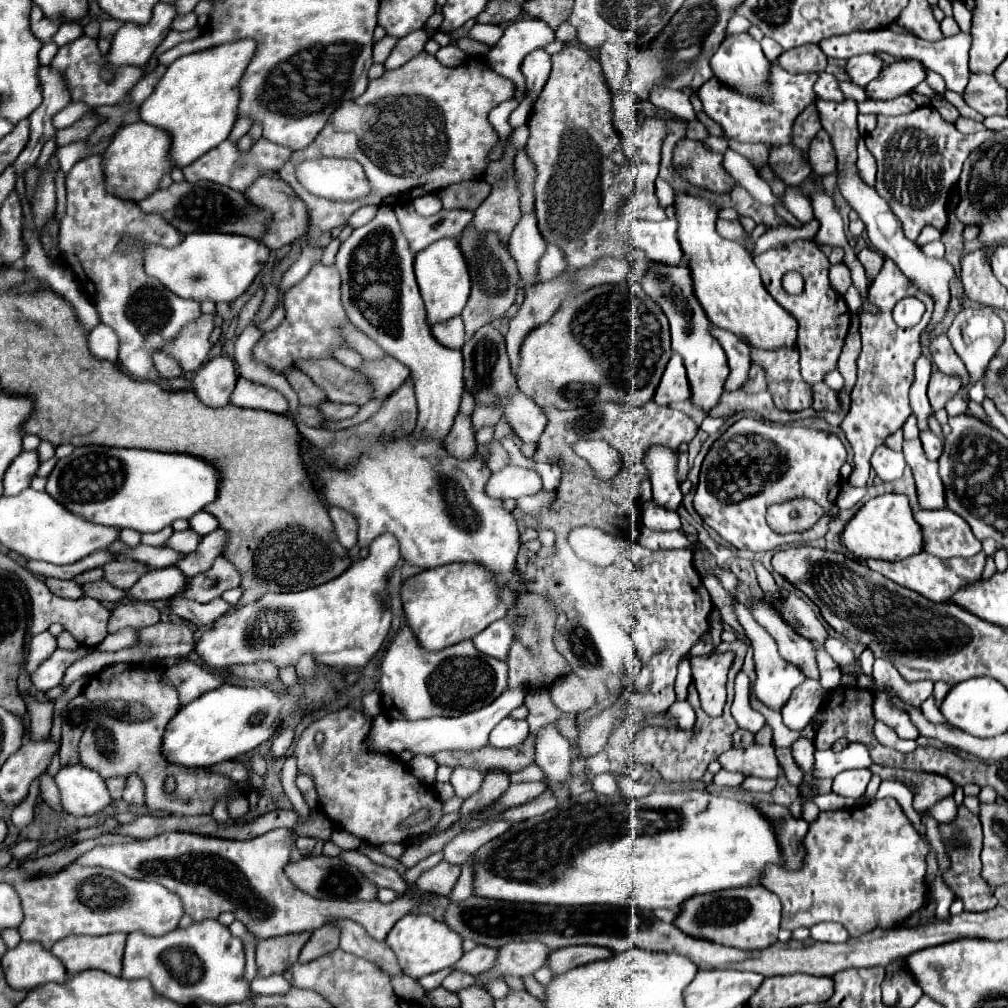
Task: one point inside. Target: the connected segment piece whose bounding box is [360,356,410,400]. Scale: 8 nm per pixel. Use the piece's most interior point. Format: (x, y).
(386, 375)

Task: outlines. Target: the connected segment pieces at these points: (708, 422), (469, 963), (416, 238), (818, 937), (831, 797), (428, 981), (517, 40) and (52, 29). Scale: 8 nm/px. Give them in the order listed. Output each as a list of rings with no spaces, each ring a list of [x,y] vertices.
[[[707,416],[702,422],[700,428],[708,434],[716,433],[727,419],[728,417],[712,418],[710,416]]]
[[[476,946],[474,950],[466,952],[456,964],[456,970],[464,970],[470,974],[486,972],[486,968],[494,966],[494,960],[498,960],[498,950],[496,948],[486,948],[486,946]]]
[[[410,204],[394,208],[402,232],[410,242],[412,252],[420,252],[442,238],[456,238],[472,222],[470,210],[446,210],[442,208],[434,216],[418,216]]]
[[[822,922],[810,928],[810,938],[816,942],[846,942],[850,936],[842,924]]]
[[[834,792],[824,794],[824,796],[812,796],[812,800],[818,804],[820,810],[842,810],[842,808],[852,808],[854,800],[838,796]]]
[[[446,968],[446,970],[440,970],[440,972],[436,972],[436,974],[424,976],[424,978],[420,978],[418,982],[420,982],[420,986],[424,988],[424,992],[430,992],[430,990],[438,988],[438,986],[442,984],[442,980],[444,980],[444,978],[446,978],[450,972],[452,972],[452,968]]]
[[[516,20],[506,30],[500,42],[488,52],[488,66],[504,78],[510,78],[524,90],[520,64],[526,54],[554,40],[554,30],[542,20]]]
[[[34,4],[32,12],[30,12],[30,24],[32,24],[32,34],[38,40],[48,42],[56,34],[56,30],[60,26],[60,18],[46,18],[44,12]]]

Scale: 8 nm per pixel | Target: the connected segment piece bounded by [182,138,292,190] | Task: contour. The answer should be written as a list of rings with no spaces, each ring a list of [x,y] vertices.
[[[260,138],[248,152],[240,154],[236,144],[230,142],[230,140],[224,140],[222,144],[218,144],[216,148],[208,150],[204,156],[200,156],[196,162],[192,162],[190,166],[182,168],[184,172],[184,178],[188,182],[198,182],[198,180],[210,180],[210,182],[218,182],[218,184],[226,184],[230,188],[236,188],[236,190],[244,190],[248,188],[258,176],[262,170],[272,170],[272,172],[278,172],[278,168],[290,158],[290,150],[284,148],[284,146],[278,146],[278,144],[272,144],[264,138]]]

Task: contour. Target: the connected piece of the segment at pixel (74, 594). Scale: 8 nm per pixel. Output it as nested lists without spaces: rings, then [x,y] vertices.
[[[48,578],[46,586],[50,588],[50,592],[54,592],[54,596],[60,596],[60,598],[82,598],[84,596],[84,588],[80,584],[74,584],[74,580]]]

